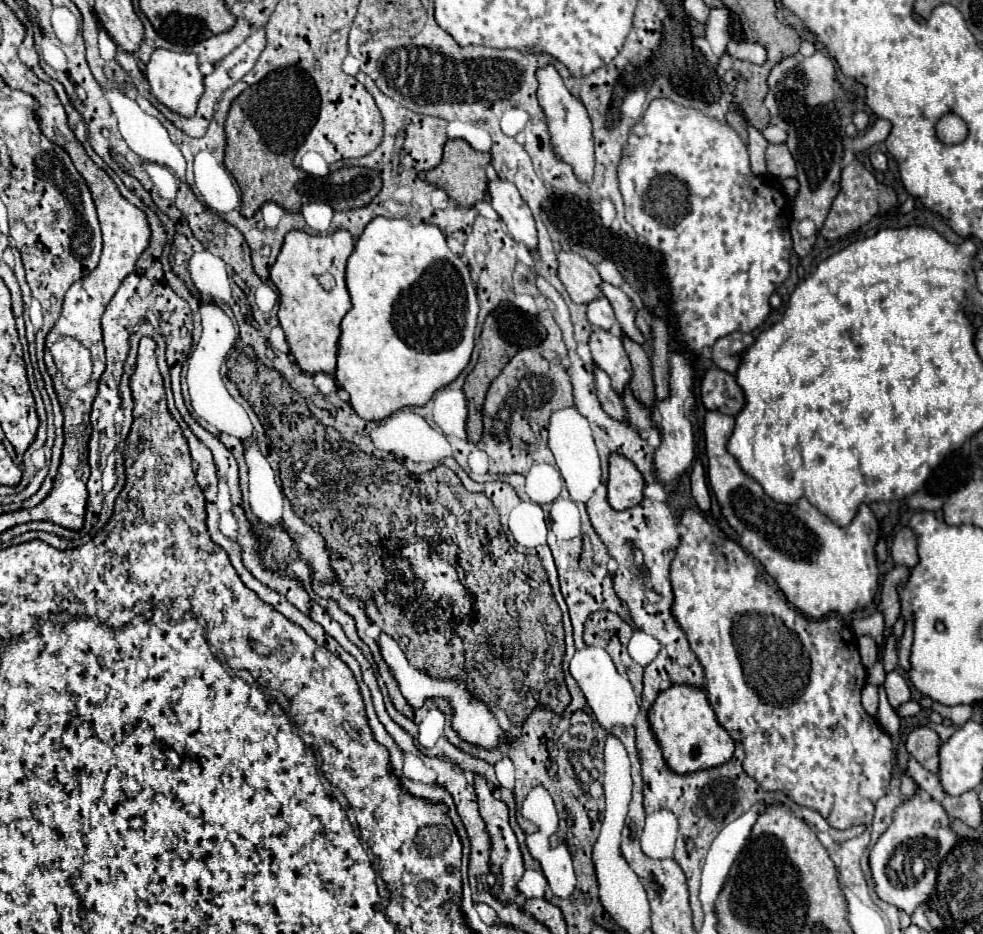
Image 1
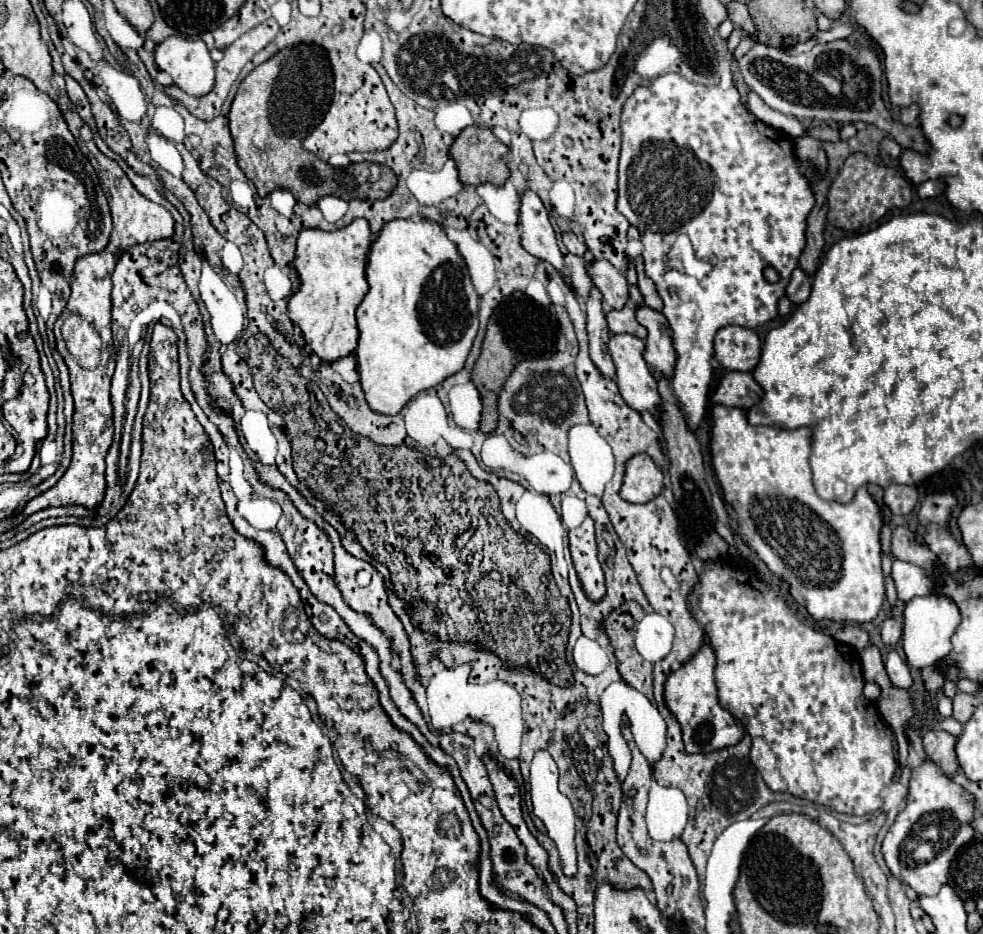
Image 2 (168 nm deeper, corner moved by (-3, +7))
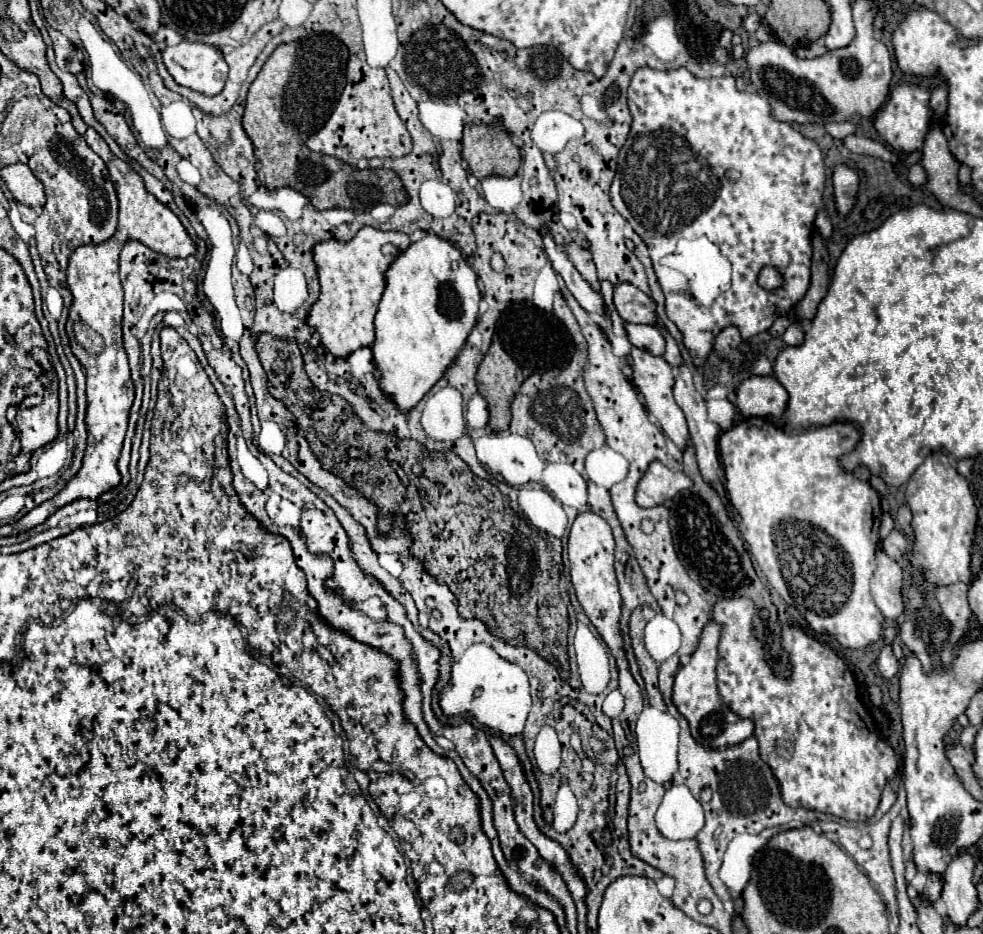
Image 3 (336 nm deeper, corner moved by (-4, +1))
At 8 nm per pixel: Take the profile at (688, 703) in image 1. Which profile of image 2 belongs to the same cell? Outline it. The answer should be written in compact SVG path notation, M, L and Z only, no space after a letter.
M703 645L691 661L673 671L665 681L665 703L681 725L683 745L687 753L719 751L737 745L745 735L739 721L735 721L735 717L719 705L713 671L715 671L713 649L709 645Z

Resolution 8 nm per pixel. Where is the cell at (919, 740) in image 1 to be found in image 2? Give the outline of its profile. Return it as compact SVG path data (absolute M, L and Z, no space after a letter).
M937 729L937 731L927 731L923 735L923 749L927 757L941 767L943 773L953 775L959 771L959 763L955 757L955 737L949 733Z

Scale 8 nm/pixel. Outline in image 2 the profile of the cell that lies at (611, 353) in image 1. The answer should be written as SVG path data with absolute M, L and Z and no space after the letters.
M629 333L611 335L609 353L617 367L617 387L621 397L635 411L649 411L655 415L659 393L649 365L643 361L643 341Z

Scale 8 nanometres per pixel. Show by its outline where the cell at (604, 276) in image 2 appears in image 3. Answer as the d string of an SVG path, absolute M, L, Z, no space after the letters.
M628 283L614 289L614 307L626 323L656 325L656 303L652 297Z

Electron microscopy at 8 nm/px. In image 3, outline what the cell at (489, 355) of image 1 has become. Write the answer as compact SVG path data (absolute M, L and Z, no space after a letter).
M496 337L476 373L478 391L488 401L490 411L488 425L494 431L504 431L510 425L512 417L510 405L520 389L516 373L518 373L516 361L502 349L500 339Z

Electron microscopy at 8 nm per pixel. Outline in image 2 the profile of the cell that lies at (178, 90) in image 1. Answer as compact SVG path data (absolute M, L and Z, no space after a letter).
M167 37L155 47L155 63L161 71L173 77L173 85L193 97L203 97L213 89L215 63L209 57L207 45L197 39Z

